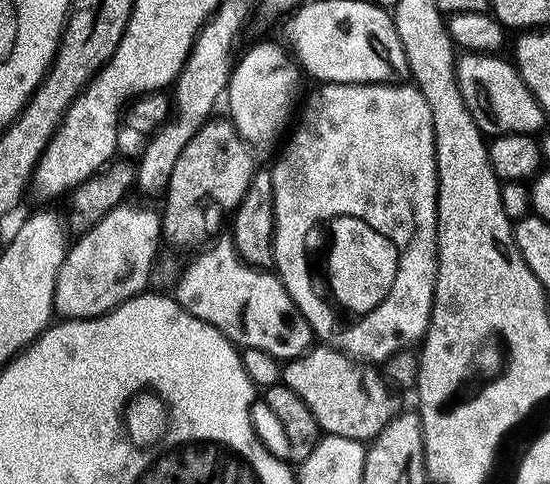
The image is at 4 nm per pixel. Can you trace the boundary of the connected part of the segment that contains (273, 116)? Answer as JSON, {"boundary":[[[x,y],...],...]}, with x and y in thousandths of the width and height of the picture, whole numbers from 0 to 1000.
{"boundary":[[[469,89],[451,99],[442,114],[438,107],[418,151],[418,171],[411,178],[407,205],[418,211],[415,244],[445,295],[462,308],[502,293],[505,277],[522,269],[520,252],[527,236],[529,246],[536,236],[545,140],[524,112],[522,99],[515,97],[505,89]]]}

